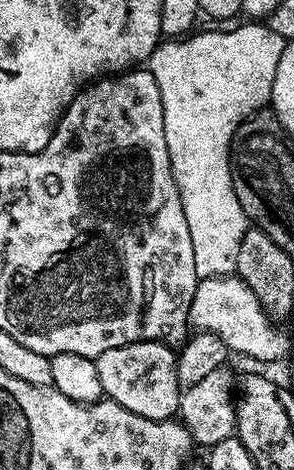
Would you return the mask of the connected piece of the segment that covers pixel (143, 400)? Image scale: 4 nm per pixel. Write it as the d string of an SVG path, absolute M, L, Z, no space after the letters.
M142 340L96 356L97 378L101 378L104 397L125 406L125 410L133 410L133 414L141 414L141 418L172 419L173 354L163 348L166 347L161 346L160 341Z

